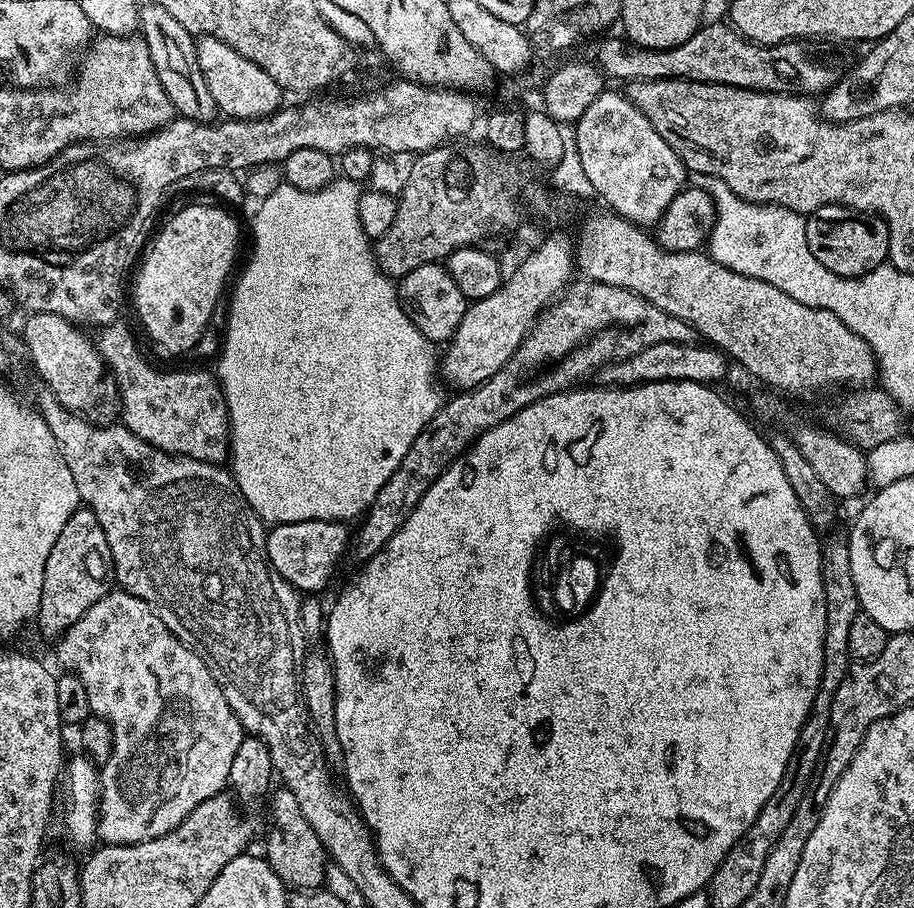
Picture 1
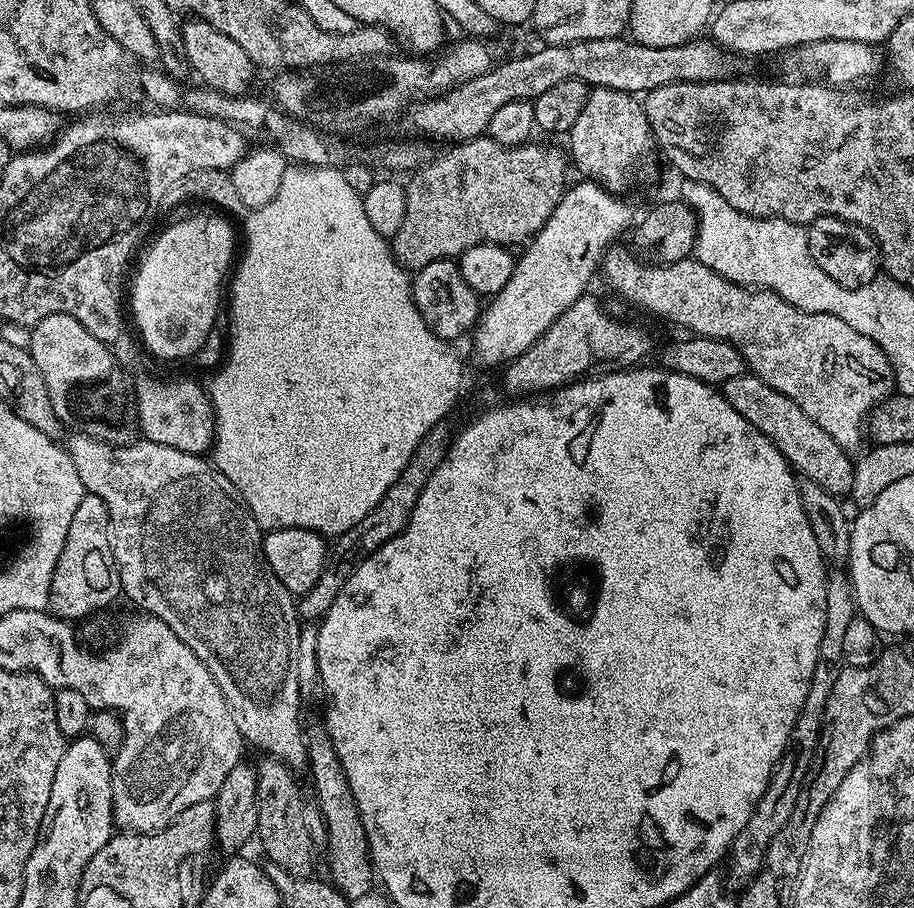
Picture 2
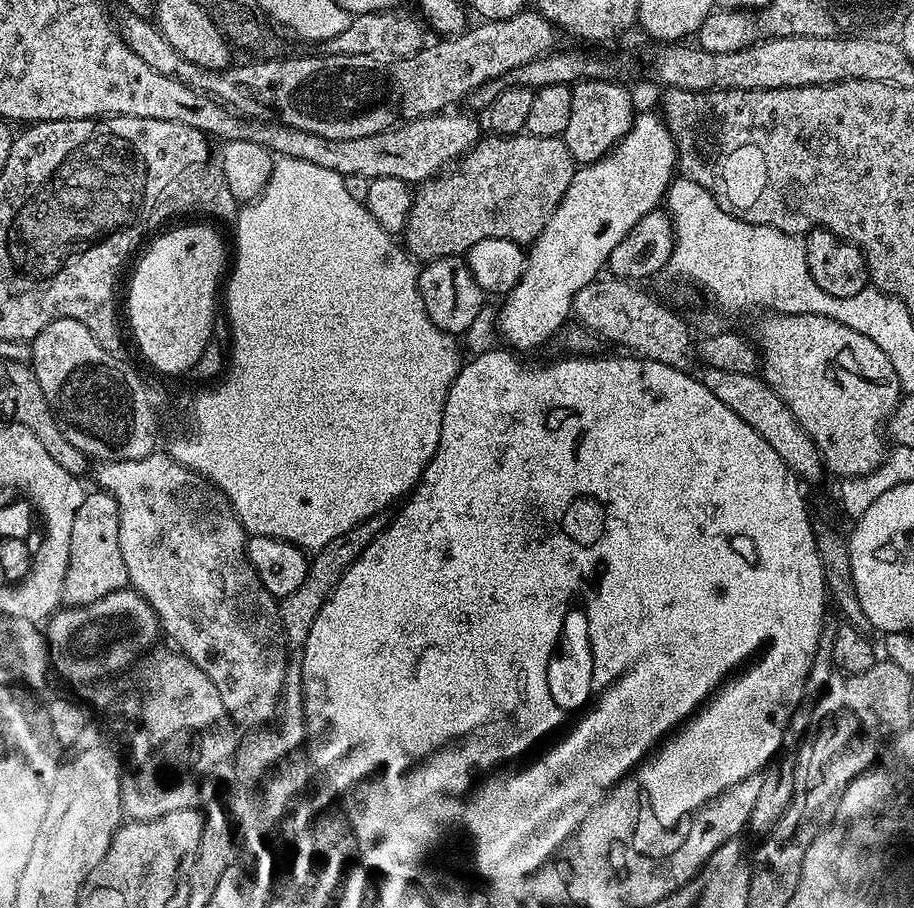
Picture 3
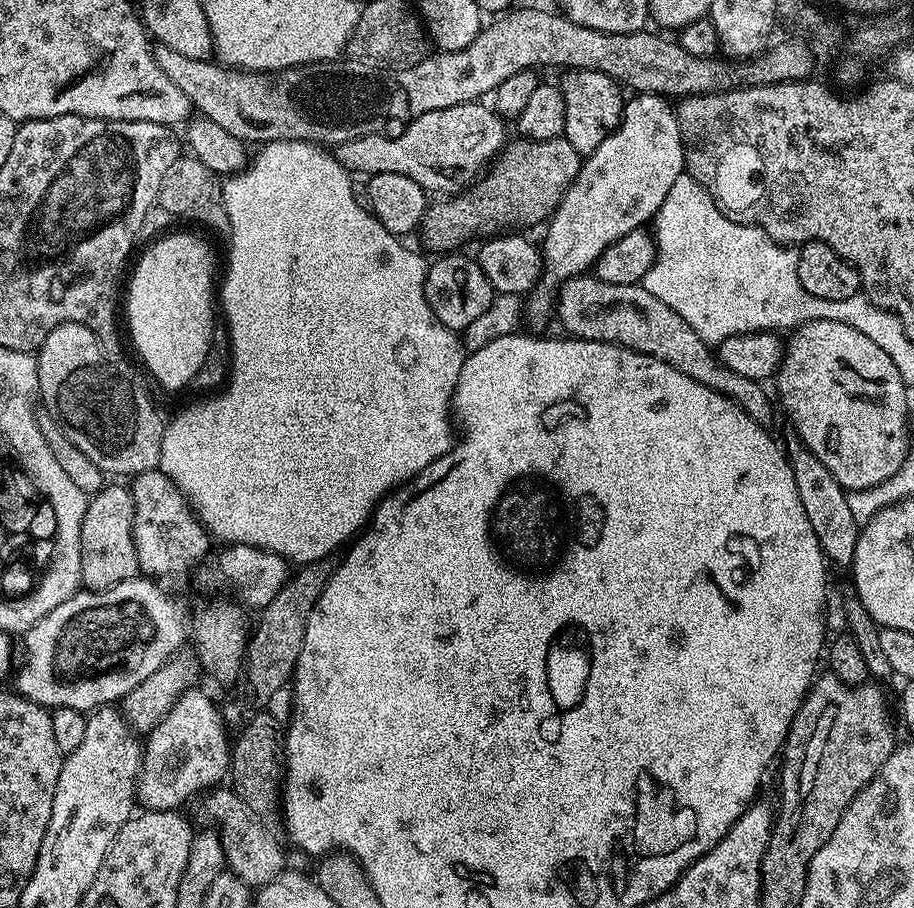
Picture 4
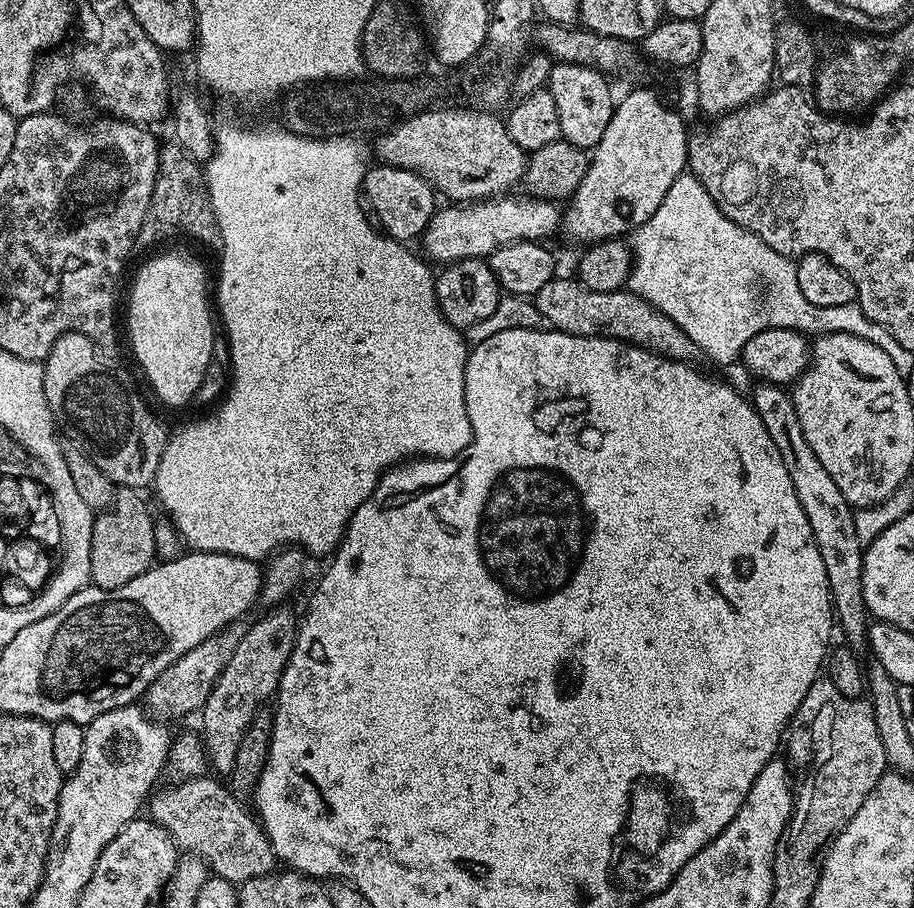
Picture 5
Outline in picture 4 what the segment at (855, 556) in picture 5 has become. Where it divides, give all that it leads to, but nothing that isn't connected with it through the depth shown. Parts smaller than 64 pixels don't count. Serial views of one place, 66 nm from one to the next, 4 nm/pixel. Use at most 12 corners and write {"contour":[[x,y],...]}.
{"contour":[[800,439],[798,498],[829,565],[851,569],[861,525],[848,492]]}

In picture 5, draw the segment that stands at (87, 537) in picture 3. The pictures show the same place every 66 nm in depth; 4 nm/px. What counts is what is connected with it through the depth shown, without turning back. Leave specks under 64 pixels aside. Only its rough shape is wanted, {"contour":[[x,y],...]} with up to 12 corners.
{"contour":[[134,488],[93,519],[91,583],[118,590],[152,567],[157,521]]}

